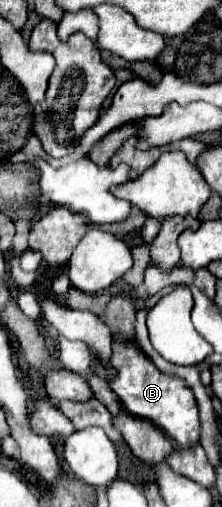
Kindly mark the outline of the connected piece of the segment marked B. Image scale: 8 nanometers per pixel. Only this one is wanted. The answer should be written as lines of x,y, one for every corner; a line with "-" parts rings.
114,337
114,355
108,365
118,371
118,375
110,381
110,387
116,391
128,413
152,421
162,433
166,433
166,437
172,437
182,449
194,449
196,445
200,445
198,405
184,381
160,373
160,369
156,369
142,351
138,351
130,343
124,343
118,337

